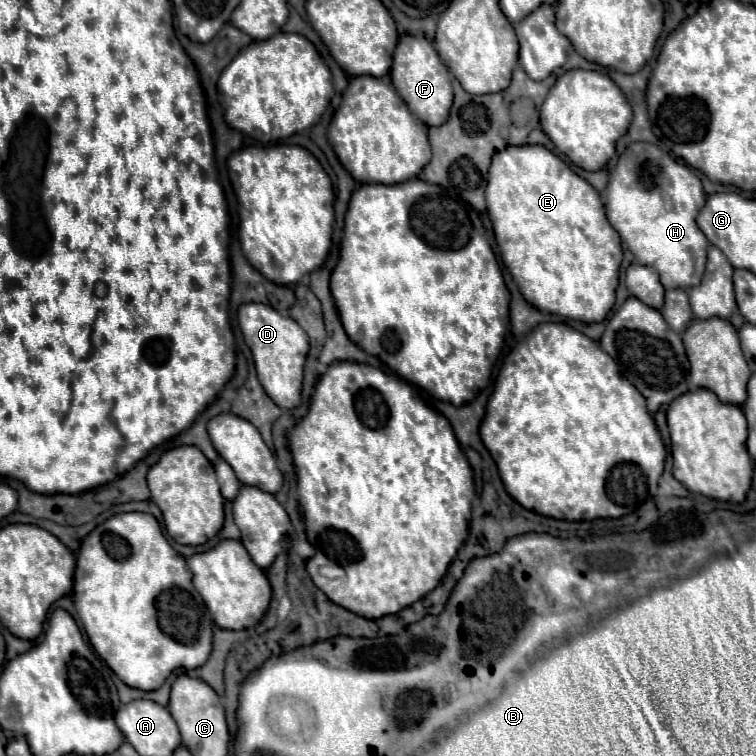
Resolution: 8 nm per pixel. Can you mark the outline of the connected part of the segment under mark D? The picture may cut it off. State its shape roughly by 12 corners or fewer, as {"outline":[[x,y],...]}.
{"outline":[[241,304],[257,378],[281,408],[301,404],[309,352],[301,326]]}

